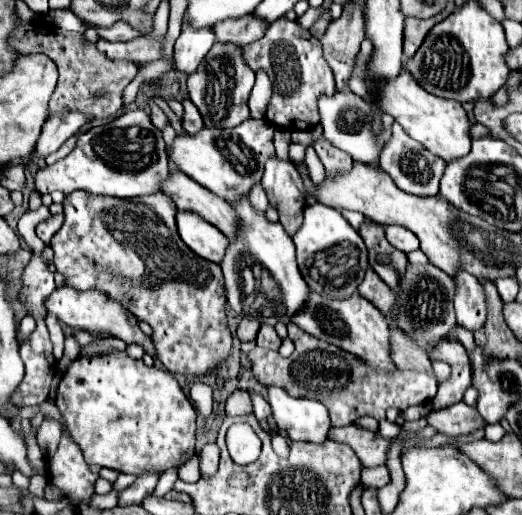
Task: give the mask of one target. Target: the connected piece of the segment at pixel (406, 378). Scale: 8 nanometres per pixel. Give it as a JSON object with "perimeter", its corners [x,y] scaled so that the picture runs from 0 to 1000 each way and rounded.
{"perimeter":[[[552,629],[552,645],[556,660],[567,672],[563,687],[556,695],[540,695],[533,683],[490,672],[475,687],[483,726],[510,753],[533,750],[563,773],[617,781],[628,792],[640,827],[678,823],[693,808],[713,808],[728,819],[739,812],[743,792],[762,792],[770,800],[782,788],[816,784],[835,769],[835,734],[824,726],[782,718],[759,718],[751,726],[720,722],[701,715],[701,707],[693,699],[682,699],[682,691],[651,680],[625,660],[594,652],[567,629]]]}

